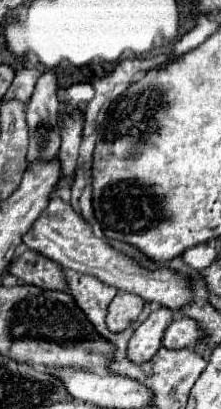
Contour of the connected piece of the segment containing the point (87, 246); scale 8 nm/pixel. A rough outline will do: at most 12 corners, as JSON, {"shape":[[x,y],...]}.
{"shape":[[57,194],[23,242],[117,290],[179,310],[185,278],[95,238]]}

